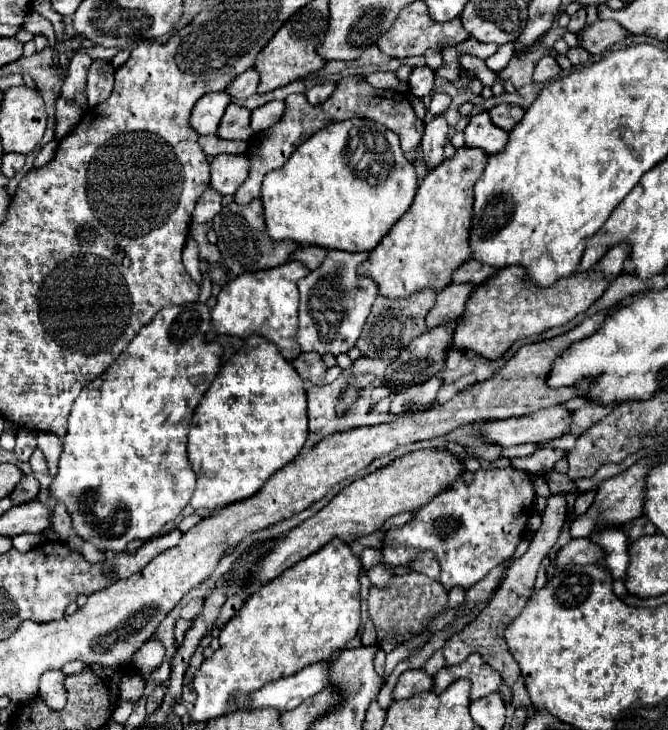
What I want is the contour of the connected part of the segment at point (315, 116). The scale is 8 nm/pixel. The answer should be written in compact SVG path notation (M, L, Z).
M350 75L350 77L344 77L342 81L338 81L334 93L320 105L310 105L304 93L288 95L286 111L284 111L282 119L272 129L266 129L264 133L254 135L248 141L248 157L252 161L252 169L250 169L250 177L238 187L238 191L234 195L236 203L244 205L244 203L250 203L252 199L256 199L260 195L260 185L262 185L264 175L282 167L288 161L288 157L292 155L292 151L298 145L302 145L308 137L312 137L316 131L320 131L322 127L326 127L330 123L346 121L346 119L354 119L354 117L384 123L384 127L388 127L390 131L394 131L400 137L400 145L402 145L406 159L414 161L416 147L420 145L420 139L422 139L424 123L414 115L410 101L398 93L374 89L366 79L362 79L362 75Z

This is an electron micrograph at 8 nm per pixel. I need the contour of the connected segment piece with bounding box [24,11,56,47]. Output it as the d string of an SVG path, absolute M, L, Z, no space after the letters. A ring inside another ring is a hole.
M28 11L26 21L24 21L24 29L26 29L26 31L30 31L30 33L34 33L34 35L42 33L42 35L46 35L46 37L48 37L50 47L54 47L54 45L56 45L54 29L52 29L50 21L48 21L48 19L44 19L40 13L36 13L36 11Z

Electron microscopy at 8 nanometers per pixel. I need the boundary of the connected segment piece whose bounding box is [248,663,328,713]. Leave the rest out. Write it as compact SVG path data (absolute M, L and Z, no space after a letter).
M326 663L308 665L302 671L278 679L274 683L266 683L262 691L254 691L250 695L250 707L248 709L276 709L280 713L286 713L294 707L298 707L304 699L320 693L328 685L326 681Z

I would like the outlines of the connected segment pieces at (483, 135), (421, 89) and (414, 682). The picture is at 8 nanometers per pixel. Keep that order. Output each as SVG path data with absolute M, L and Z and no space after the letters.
M488 111L472 115L464 129L464 135L468 147L480 147L490 155L500 153L508 143L508 133L500 127L494 127Z
M414 67L410 79L408 79L408 85L410 85L410 91L412 95L416 97L424 97L424 95L430 95L432 89L434 89L434 71L430 67Z
M408 669L398 677L394 699L408 699L416 693L424 693L432 689L432 677L424 669Z

